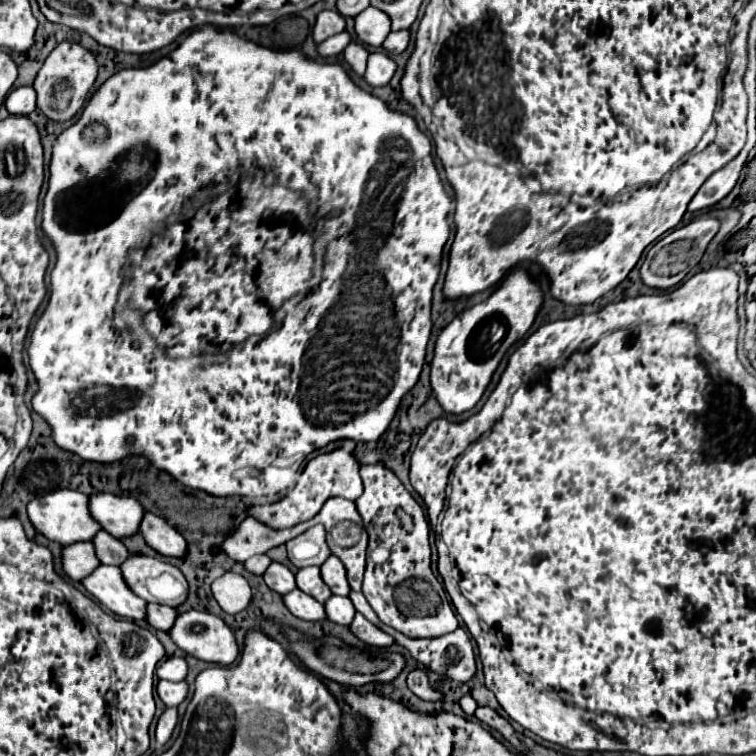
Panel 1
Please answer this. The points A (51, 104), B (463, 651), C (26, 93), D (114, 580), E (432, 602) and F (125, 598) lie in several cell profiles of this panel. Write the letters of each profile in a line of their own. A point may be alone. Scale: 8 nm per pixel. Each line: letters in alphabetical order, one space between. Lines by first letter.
A
B
C
D F
E

